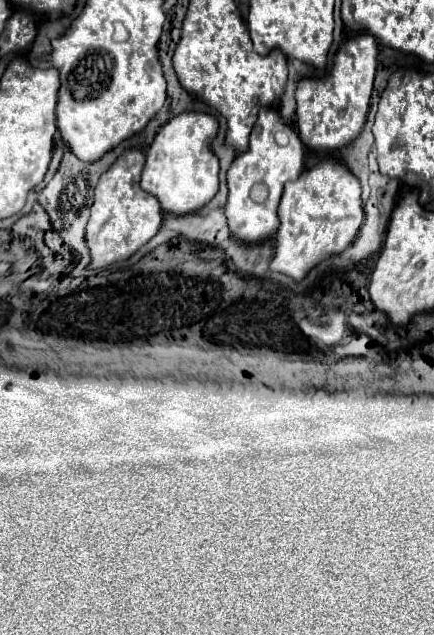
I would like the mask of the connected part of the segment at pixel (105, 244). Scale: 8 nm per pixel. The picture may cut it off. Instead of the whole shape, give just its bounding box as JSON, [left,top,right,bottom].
[86,148,162,268]

